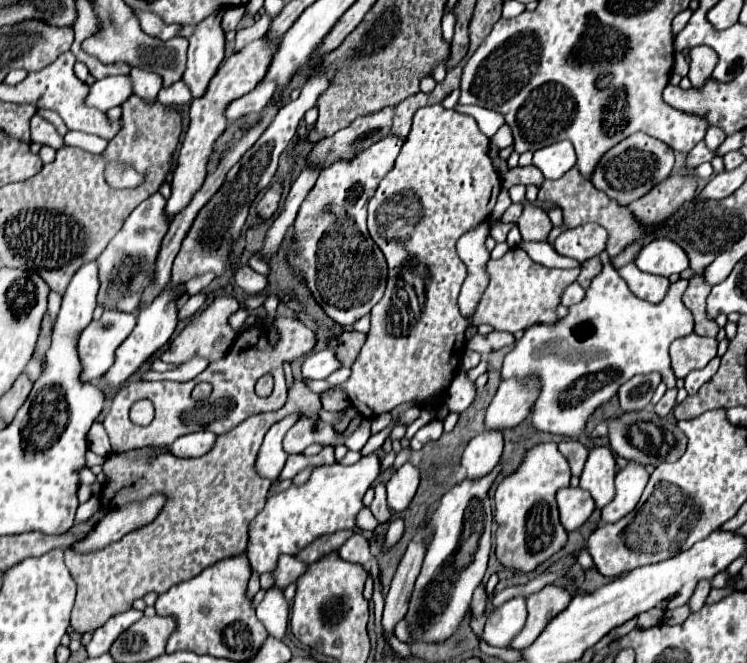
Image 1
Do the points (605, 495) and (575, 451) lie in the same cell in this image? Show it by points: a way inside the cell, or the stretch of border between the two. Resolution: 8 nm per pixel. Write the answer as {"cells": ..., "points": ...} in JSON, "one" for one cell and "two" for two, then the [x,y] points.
{"cells":"two","points":[[580,477],[581,472],[585,467],[585,462],[588,458],[588,451]]}

